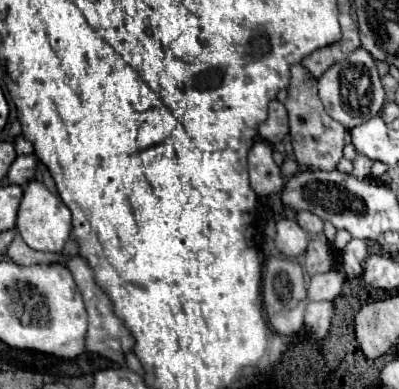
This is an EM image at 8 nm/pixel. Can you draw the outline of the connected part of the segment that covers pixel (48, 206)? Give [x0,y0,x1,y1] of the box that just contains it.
[17,181,71,253]

